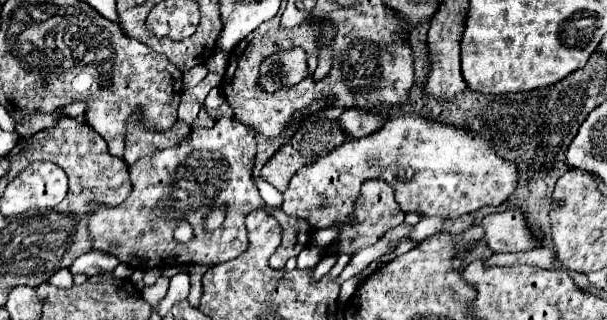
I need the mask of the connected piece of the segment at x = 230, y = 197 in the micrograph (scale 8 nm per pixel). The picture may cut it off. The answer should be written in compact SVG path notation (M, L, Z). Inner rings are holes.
M219 118L213 128L193 126L189 142L183 142L183 144L173 146L173 148L157 150L153 156L139 158L133 166L129 166L131 182L133 182L133 192L129 194L129 198L123 204L119 204L117 208L97 208L97 212L93 212L93 216L89 218L89 232L91 232L91 240L93 240L93 250L107 252L107 254L115 256L119 262L123 262L131 268L139 266L143 270L169 268L169 266L189 264L189 262L213 266L213 264L233 260L247 250L249 240L245 218L249 212L261 209L269 212L281 224L281 244L271 254L269 266L275 270L285 268L285 262L289 258L299 256L299 252L309 246L307 242L311 238L311 228L303 220L295 220L281 210L269 208L263 202L263 198L255 186L255 180L253 180L253 172L251 172L253 164L255 164L255 130L249 124L243 124L237 118ZM217 206L227 208L225 222L215 230L207 230L205 228L205 216ZM181 220L189 222L193 228L193 238L185 244L181 244L173 238L173 230L177 228L177 224Z

